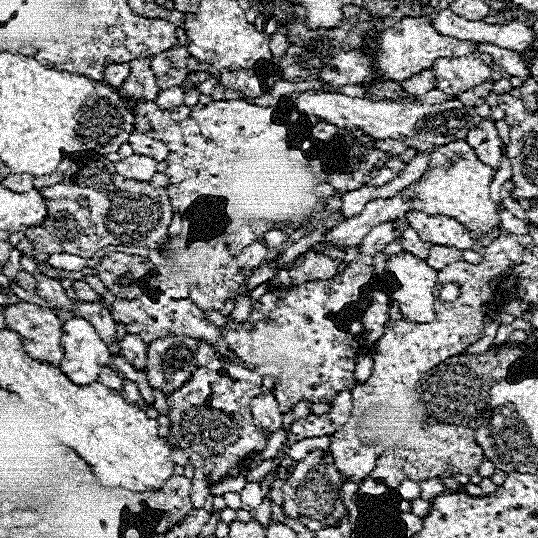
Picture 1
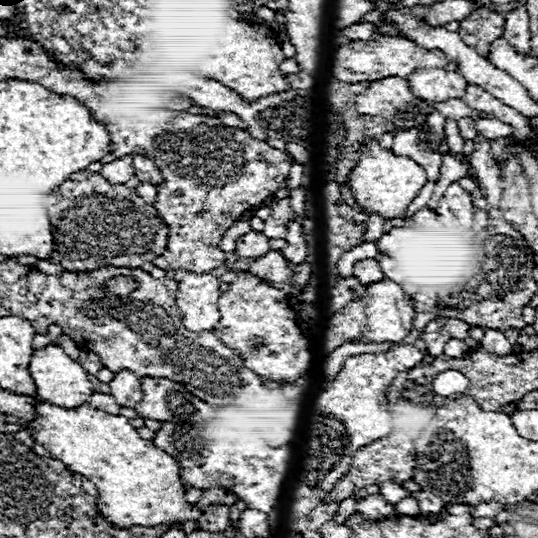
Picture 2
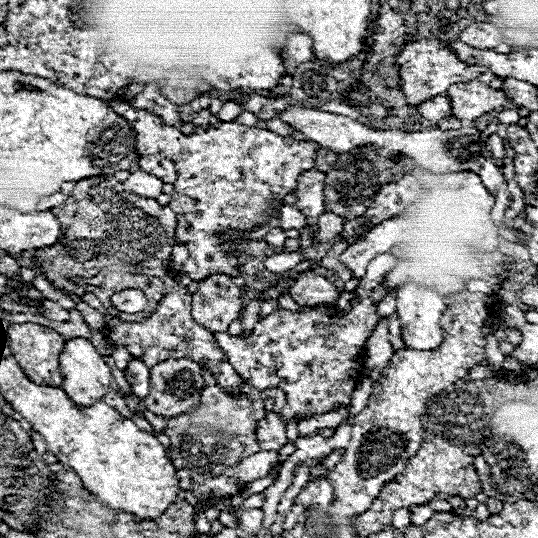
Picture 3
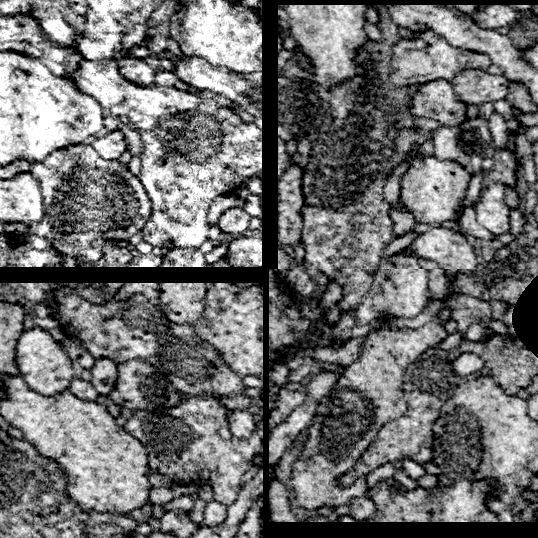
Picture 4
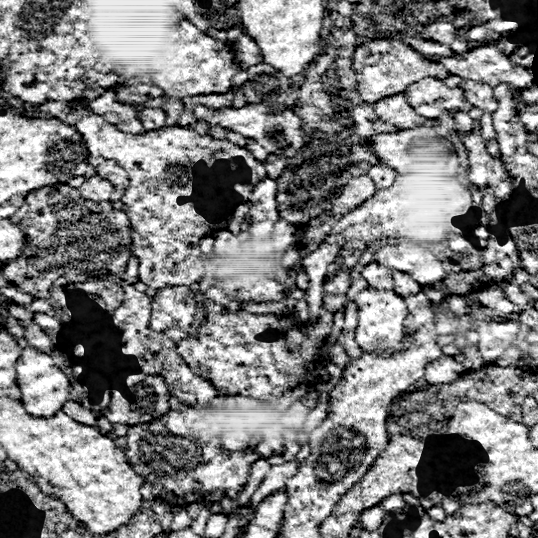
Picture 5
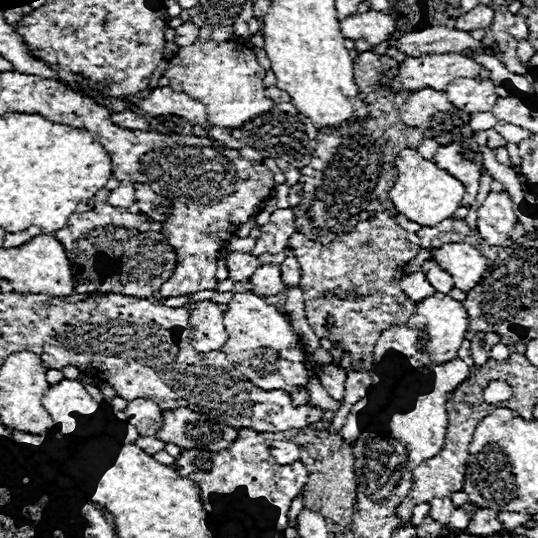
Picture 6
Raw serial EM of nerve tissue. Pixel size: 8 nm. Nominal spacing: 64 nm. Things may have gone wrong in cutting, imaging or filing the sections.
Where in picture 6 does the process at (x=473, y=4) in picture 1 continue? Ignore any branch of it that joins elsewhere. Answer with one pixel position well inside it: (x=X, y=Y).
(x=483, y=15)

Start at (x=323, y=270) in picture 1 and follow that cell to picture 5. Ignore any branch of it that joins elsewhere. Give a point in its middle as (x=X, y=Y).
(x=248, y=287)

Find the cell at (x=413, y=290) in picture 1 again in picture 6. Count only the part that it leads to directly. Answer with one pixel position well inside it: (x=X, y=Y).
(x=433, y=335)

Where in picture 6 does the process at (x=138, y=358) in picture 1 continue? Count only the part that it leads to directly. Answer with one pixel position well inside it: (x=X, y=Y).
(x=143, y=414)

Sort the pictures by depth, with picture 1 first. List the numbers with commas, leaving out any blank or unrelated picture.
1, 3, 5, 4, 2, 6

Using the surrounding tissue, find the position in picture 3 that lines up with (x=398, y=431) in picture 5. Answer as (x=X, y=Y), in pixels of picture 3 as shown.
(x=439, y=431)

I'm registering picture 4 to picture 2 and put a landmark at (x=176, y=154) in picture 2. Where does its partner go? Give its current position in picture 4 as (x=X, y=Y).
(x=163, y=130)

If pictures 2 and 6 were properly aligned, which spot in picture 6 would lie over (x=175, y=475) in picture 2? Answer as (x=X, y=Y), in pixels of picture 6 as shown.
(x=192, y=498)

